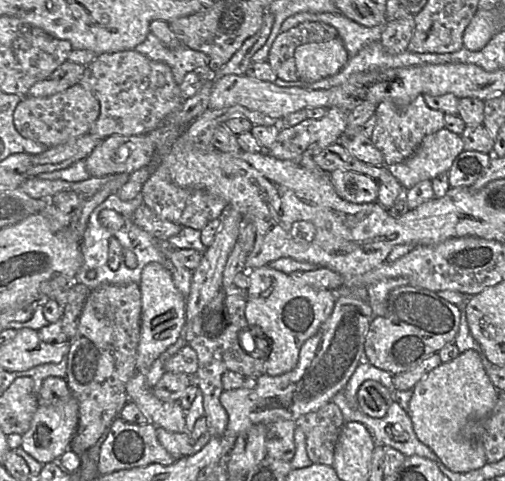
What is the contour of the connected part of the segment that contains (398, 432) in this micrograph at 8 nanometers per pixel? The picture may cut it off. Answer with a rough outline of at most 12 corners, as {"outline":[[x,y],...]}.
{"outline":[[343,390],[331,401],[345,422],[362,423],[375,444],[438,462],[417,439],[408,412],[390,404],[373,418],[350,406]]}

